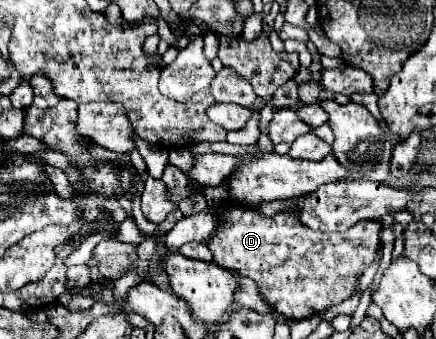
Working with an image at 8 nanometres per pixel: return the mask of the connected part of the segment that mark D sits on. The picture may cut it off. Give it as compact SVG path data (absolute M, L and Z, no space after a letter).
M232 201L216 203L214 211L218 213L216 233L206 241L208 249L214 255L214 263L230 267L240 275L254 279L270 307L292 321L308 319L348 299L354 291L358 271L364 271L376 259L380 247L382 225L378 221L358 221L344 233L318 233L302 225L298 211L284 211L274 217L266 217L258 213L256 207L242 207Z

